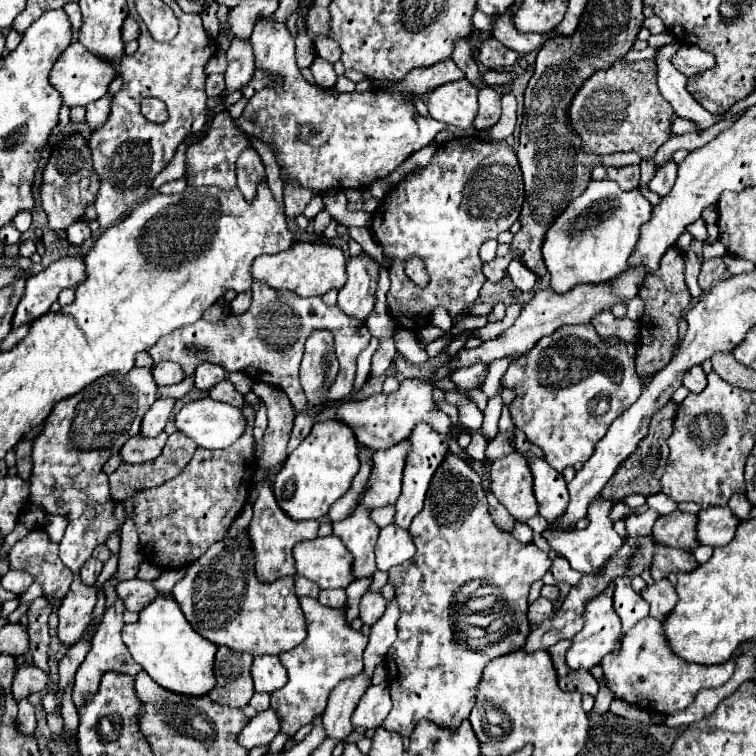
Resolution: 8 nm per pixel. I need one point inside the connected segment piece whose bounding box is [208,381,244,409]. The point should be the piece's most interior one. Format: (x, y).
(225, 392)

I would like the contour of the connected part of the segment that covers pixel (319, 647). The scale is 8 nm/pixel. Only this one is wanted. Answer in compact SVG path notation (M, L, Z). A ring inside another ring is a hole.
M300 597L300 605L308 623L308 637L298 647L280 655L280 661L288 671L288 683L270 695L272 709L276 709L282 719L280 731L286 735L294 735L302 725L312 723L316 715L322 715L330 691L342 679L362 673L362 653L368 643L368 637L346 625L344 611L322 607L312 597Z

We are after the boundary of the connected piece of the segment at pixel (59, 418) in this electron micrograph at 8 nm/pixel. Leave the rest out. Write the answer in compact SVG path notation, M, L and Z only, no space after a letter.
M132 367L126 375L114 373L96 379L86 391L62 399L44 421L42 433L34 439L30 503L48 515L64 515L68 519L66 533L60 541L60 559L74 573L74 581L58 607L58 637L66 647L82 637L96 605L96 587L88 587L80 581L80 567L90 559L94 547L106 543L120 527L114 517L116 503L110 497L108 475L102 467L130 437L140 433L142 417L156 401L156 389L158 385L152 379L152 367Z

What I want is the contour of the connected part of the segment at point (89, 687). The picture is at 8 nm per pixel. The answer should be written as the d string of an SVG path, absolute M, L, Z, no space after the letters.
M116 597L116 603L106 609L102 623L100 623L98 631L92 637L92 649L86 655L84 663L76 671L76 683L74 683L74 703L76 703L76 707L82 705L82 697L86 697L94 689L98 689L98 679L106 671L116 671L116 673L126 673L126 675L138 675L142 671L142 667L138 667L138 663L134 663L130 651L126 649L126 645L122 643L122 637L120 637L122 627L124 627L124 621L122 621L124 611L126 611L126 607L124 607L122 599L118 599L118 597Z

